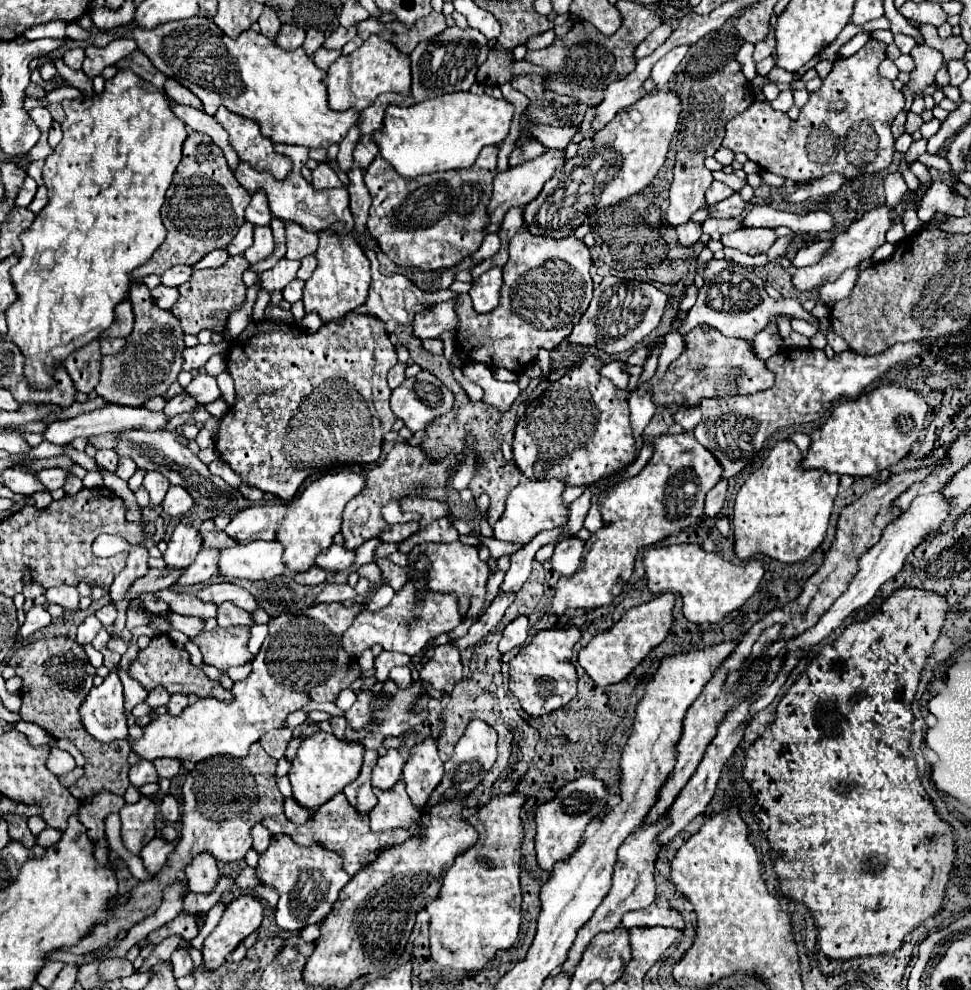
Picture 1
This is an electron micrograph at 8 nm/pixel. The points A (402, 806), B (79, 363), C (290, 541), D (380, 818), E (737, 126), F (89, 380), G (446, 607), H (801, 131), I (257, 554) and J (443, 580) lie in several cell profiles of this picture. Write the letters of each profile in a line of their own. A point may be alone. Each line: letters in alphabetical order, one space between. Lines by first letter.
A D
B F
C
E H
G
I
J

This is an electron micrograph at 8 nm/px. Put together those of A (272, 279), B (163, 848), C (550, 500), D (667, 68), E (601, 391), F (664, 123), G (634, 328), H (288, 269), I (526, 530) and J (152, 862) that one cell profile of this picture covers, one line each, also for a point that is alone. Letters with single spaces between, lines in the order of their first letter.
A H
B J
C I
D
E
F
G

